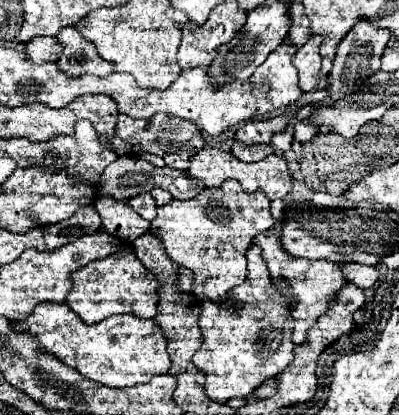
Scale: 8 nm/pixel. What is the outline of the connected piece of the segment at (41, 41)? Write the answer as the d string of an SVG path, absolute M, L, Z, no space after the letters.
M32 38L26 44L26 54L32 62L56 62L62 54L62 44L56 38Z

